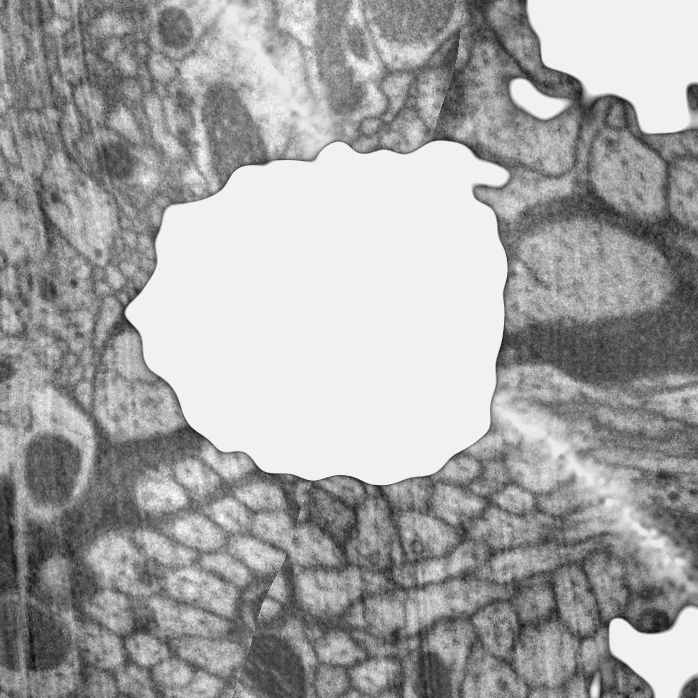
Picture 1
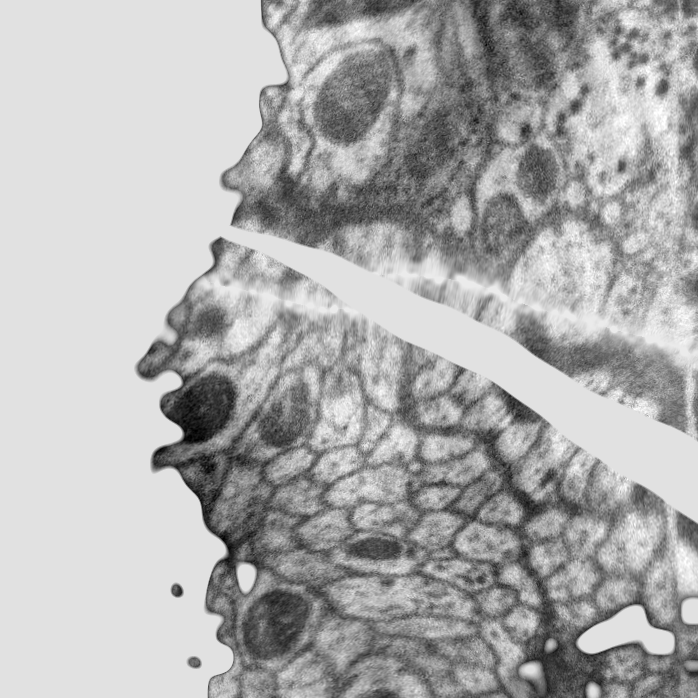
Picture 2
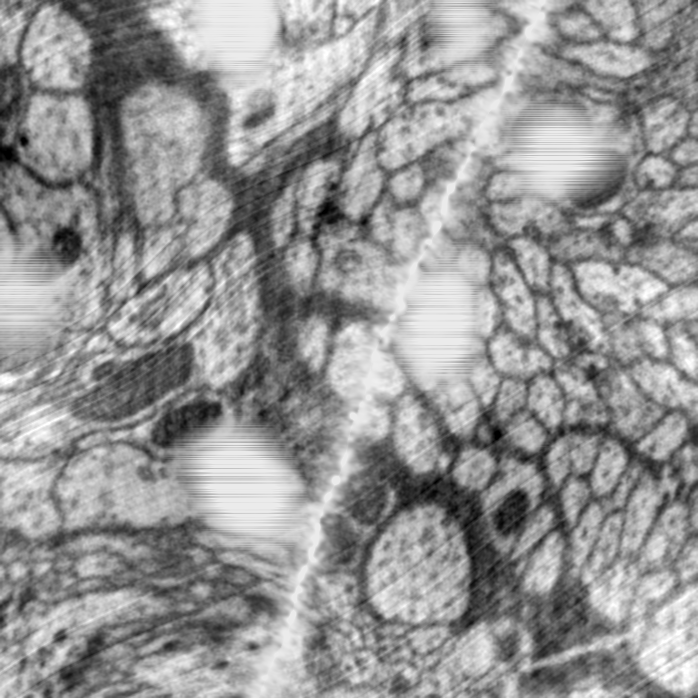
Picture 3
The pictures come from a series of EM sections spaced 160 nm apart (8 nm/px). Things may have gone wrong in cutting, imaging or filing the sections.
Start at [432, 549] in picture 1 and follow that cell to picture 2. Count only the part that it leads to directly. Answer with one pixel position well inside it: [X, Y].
[392, 519]

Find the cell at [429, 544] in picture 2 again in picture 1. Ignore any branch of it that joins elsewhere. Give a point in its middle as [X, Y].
[374, 540]

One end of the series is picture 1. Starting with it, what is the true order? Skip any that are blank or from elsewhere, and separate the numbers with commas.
1, 3, 2

